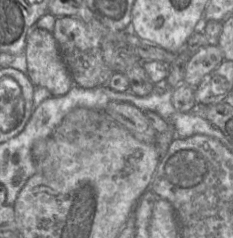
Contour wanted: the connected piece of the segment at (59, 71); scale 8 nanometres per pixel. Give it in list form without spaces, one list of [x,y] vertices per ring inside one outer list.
[[[36,26],[26,37],[25,72],[42,94],[63,95],[74,85],[53,34]]]

